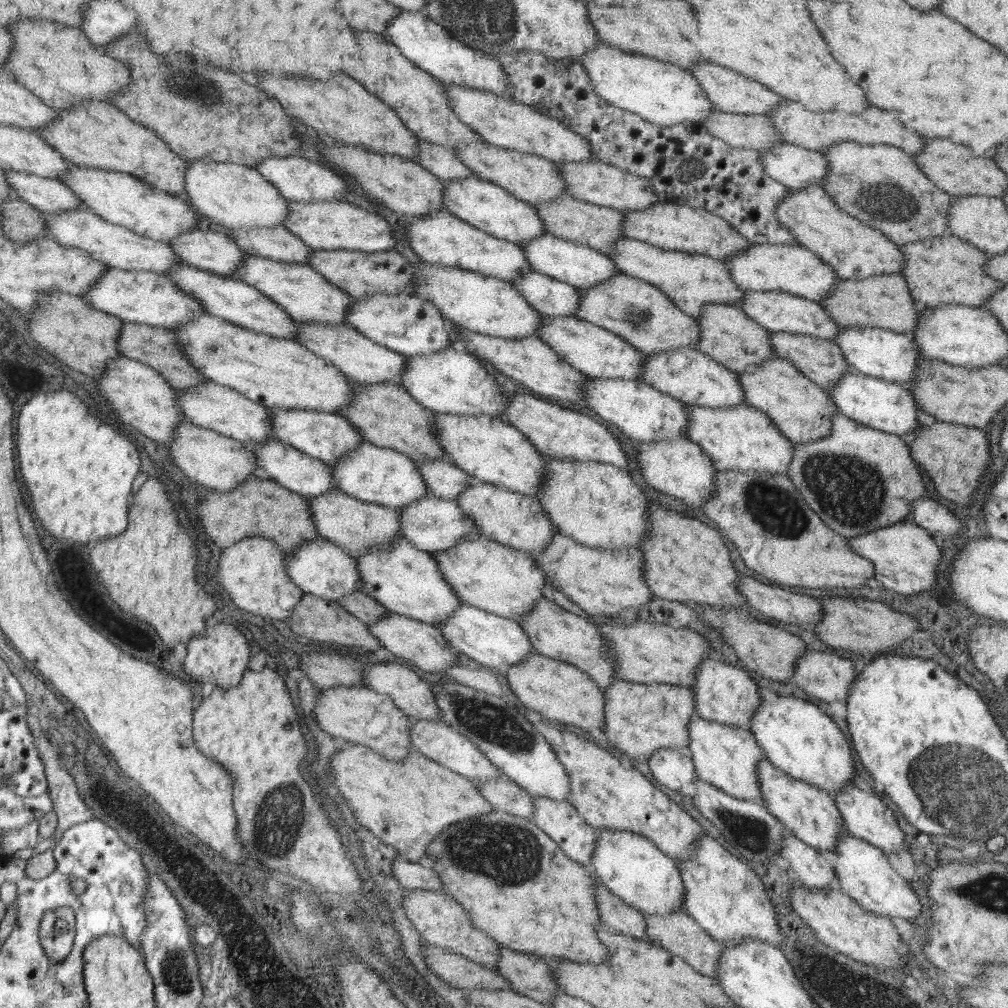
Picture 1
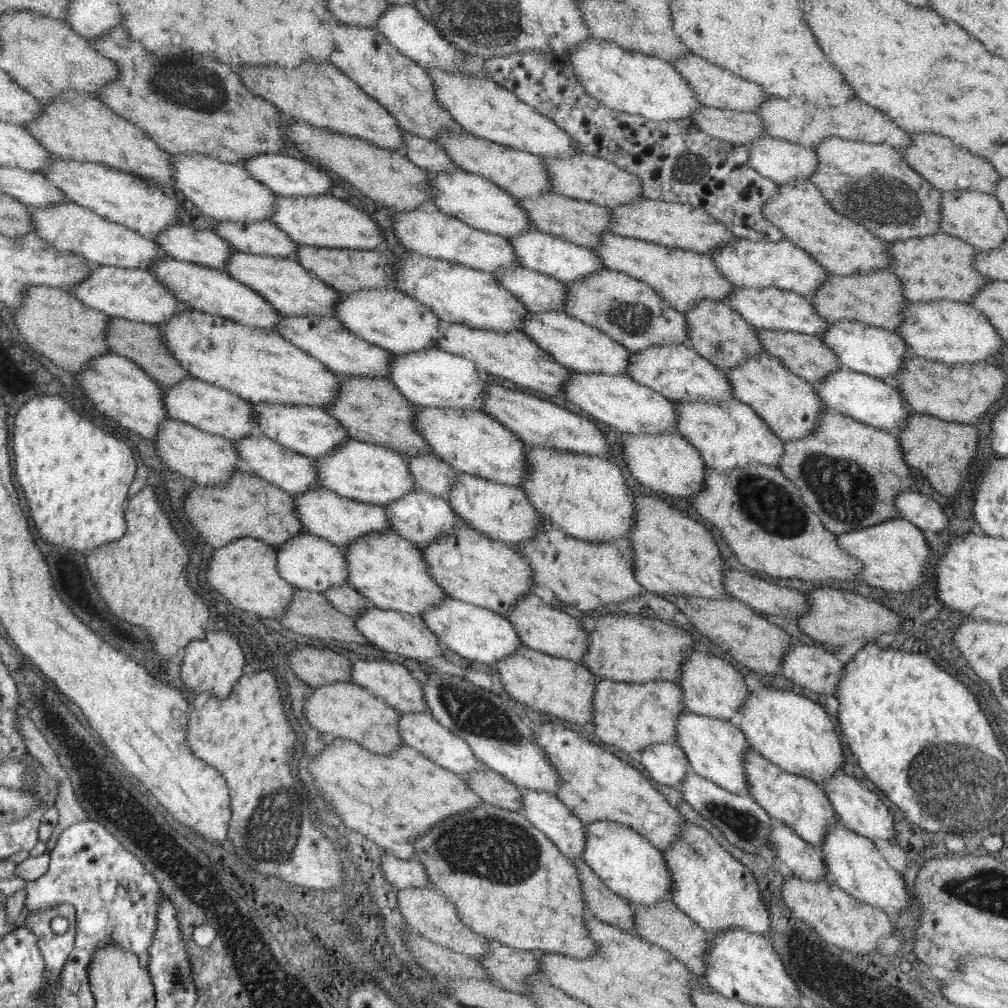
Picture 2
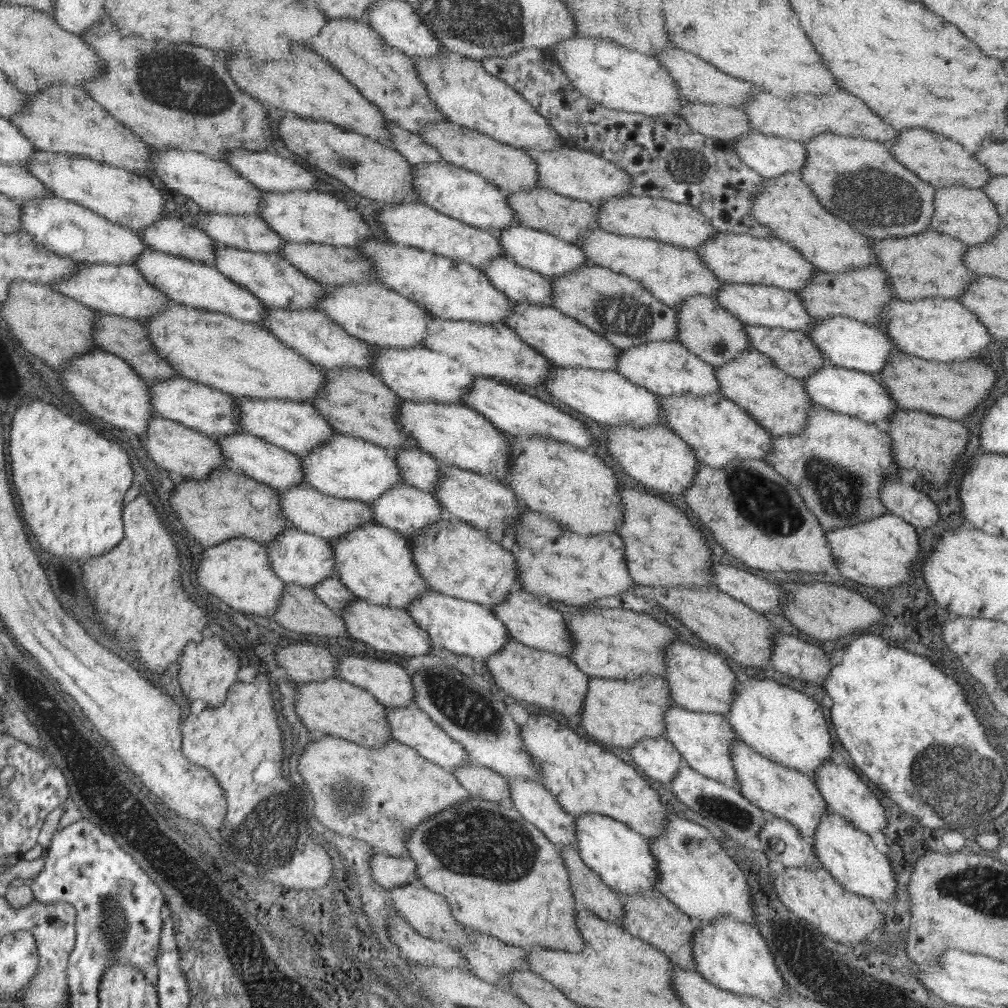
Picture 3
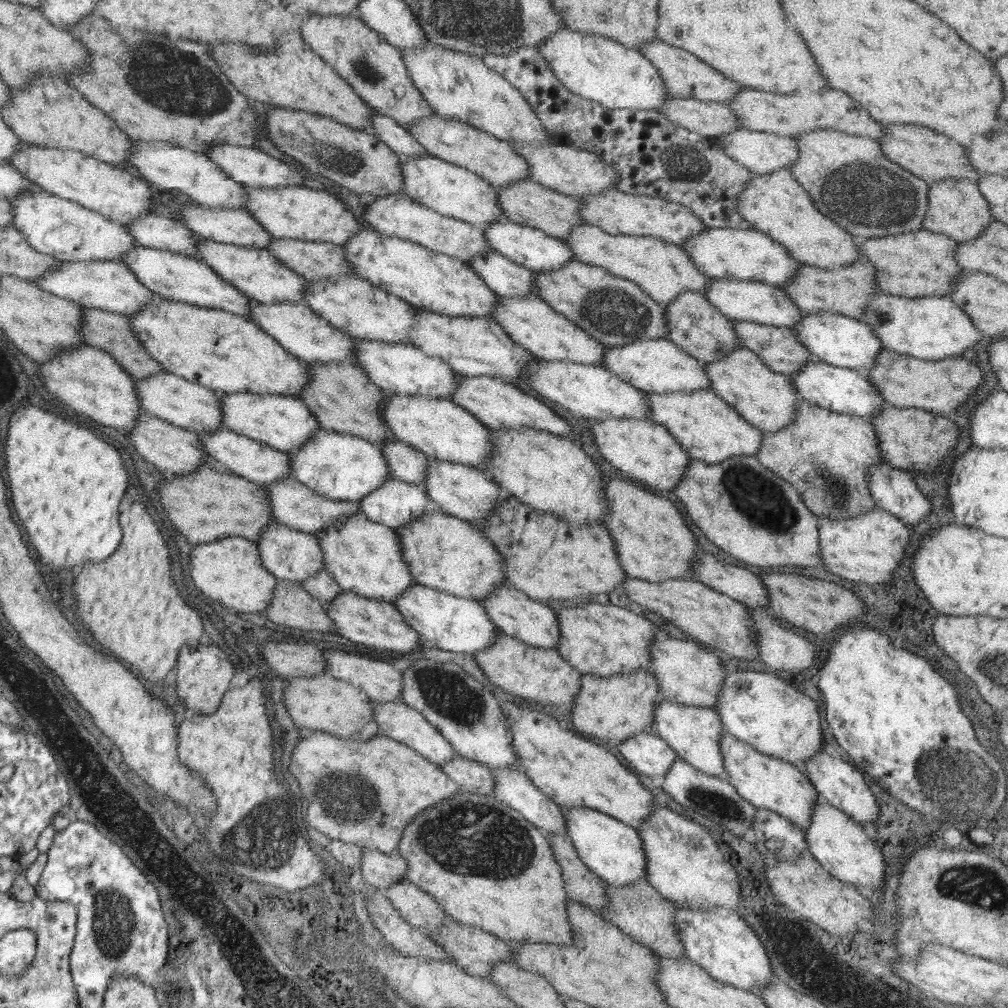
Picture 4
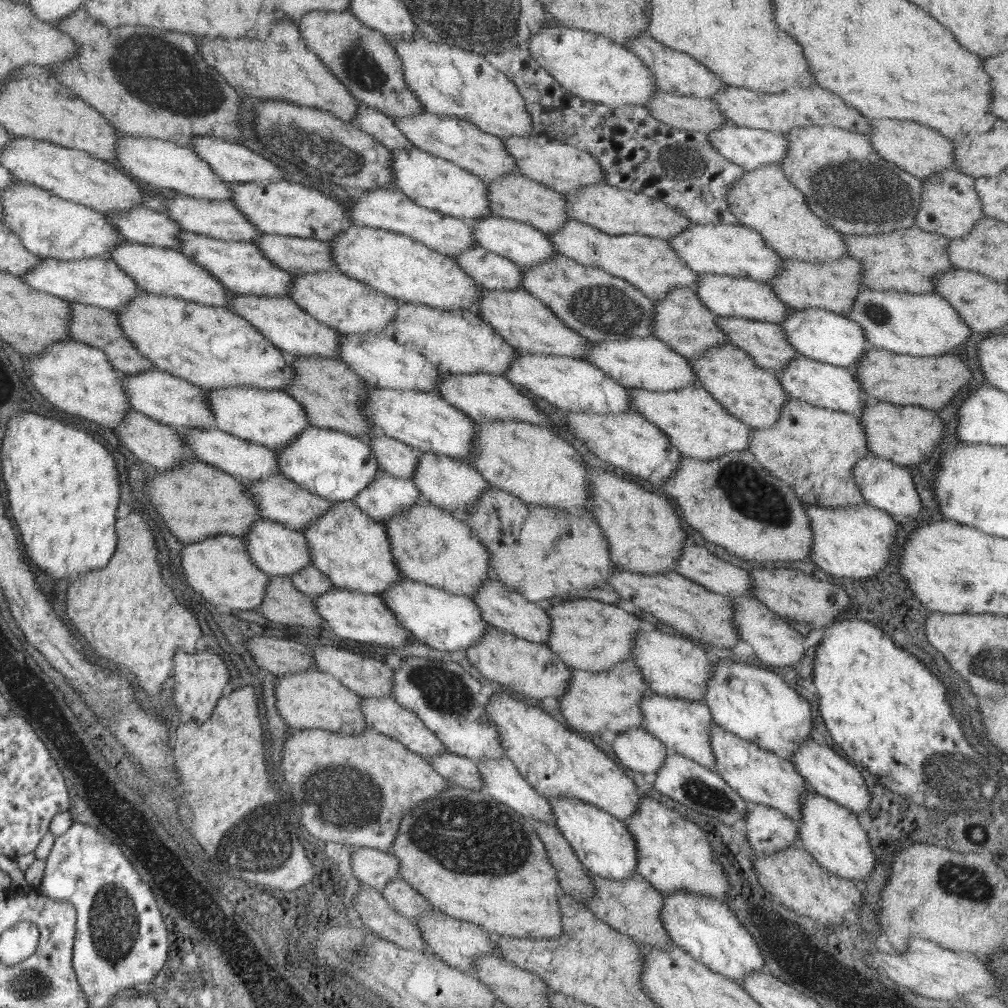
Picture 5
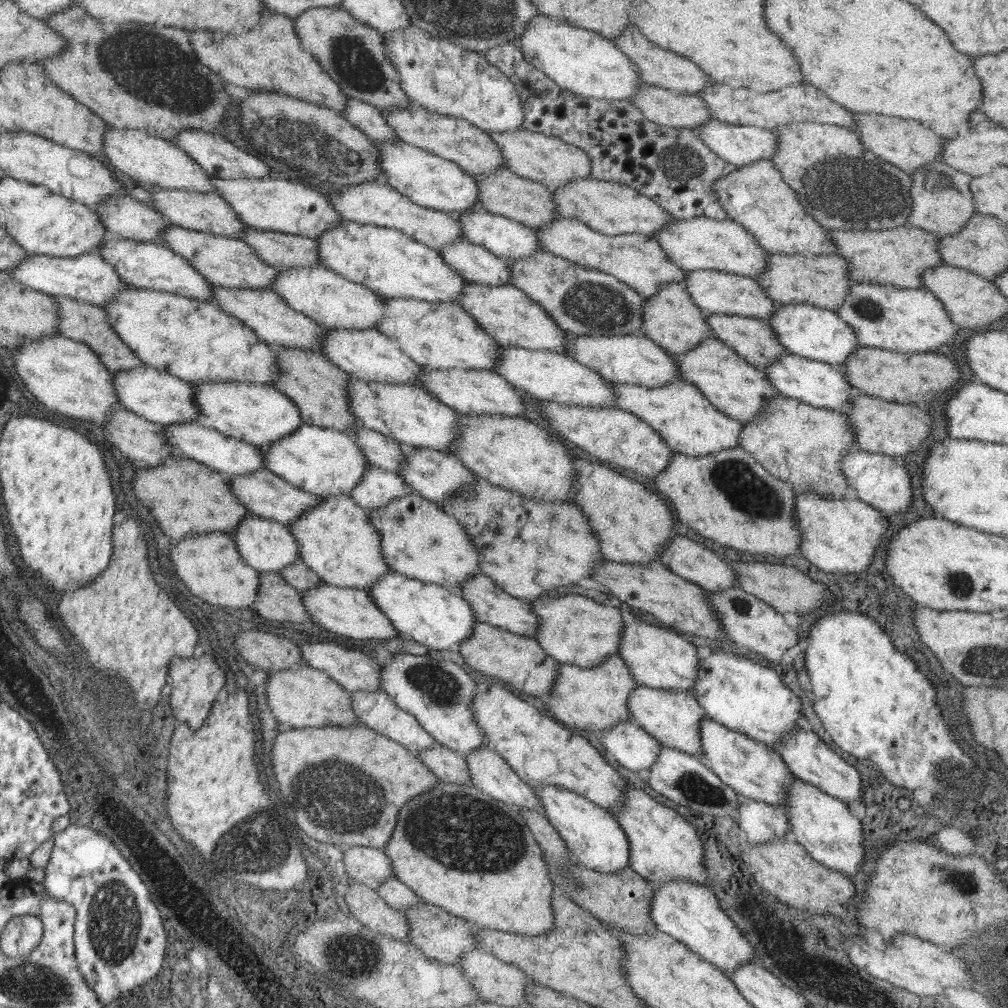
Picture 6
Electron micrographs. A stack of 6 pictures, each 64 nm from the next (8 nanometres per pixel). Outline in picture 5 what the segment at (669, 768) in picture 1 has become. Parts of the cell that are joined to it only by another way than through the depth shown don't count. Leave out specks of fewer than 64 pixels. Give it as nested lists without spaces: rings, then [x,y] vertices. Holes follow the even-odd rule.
[[[640,726],[625,729],[607,740],[620,764],[639,774],[657,771],[669,752],[663,742]]]

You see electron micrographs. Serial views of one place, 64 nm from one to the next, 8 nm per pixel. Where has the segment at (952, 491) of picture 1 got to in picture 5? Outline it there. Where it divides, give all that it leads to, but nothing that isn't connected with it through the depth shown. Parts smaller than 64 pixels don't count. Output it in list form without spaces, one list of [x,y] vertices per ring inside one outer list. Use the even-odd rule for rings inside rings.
[[[865,399],[862,410],[857,413],[865,438],[865,447],[871,456],[889,460],[896,465],[918,465],[923,458],[931,458],[939,439],[943,437],[943,421],[934,411],[918,405],[891,405]]]

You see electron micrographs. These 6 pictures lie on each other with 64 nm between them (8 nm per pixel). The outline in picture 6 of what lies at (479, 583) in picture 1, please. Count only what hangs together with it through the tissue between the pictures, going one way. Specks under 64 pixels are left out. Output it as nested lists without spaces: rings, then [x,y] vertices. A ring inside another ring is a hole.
[[[415,492],[393,497],[387,506],[367,513],[369,524],[381,536],[381,556],[389,571],[420,581],[438,584],[453,592],[461,583],[480,572],[480,557],[468,533],[455,518]]]

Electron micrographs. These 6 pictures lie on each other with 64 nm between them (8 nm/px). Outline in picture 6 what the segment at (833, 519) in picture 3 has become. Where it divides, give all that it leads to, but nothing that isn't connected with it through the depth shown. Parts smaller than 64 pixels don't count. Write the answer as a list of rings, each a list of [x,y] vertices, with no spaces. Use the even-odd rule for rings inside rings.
[[[777,395],[768,400],[764,408],[760,410],[759,417],[741,425],[738,436],[738,447],[751,453],[752,456],[777,480],[785,481],[792,485],[794,493],[801,493],[805,489],[815,491],[822,498],[834,498],[834,500],[847,500],[854,498],[851,488],[847,486],[847,480],[839,468],[839,461],[849,449],[859,449],[854,444],[854,437],[847,424],[847,414],[825,408],[814,408],[802,401]]]

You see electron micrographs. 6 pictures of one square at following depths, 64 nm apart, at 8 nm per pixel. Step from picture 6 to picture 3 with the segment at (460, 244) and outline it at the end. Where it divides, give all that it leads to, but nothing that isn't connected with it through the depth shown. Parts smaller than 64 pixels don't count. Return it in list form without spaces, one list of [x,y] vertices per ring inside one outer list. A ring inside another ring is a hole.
[[[505,256],[495,257],[479,268],[493,288],[503,292],[509,300],[552,306],[551,279],[533,272]]]

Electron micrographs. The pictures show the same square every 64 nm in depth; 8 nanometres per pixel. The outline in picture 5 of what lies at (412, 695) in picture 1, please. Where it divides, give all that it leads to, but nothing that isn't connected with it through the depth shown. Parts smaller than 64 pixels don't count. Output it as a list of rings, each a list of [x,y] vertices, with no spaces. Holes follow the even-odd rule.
[[[316,645],[312,650],[311,656],[313,656],[312,660],[316,668],[336,677],[341,684],[352,689],[359,697],[392,696],[393,670],[385,663],[377,662],[373,658],[365,658],[359,653],[356,654],[336,646]]]

